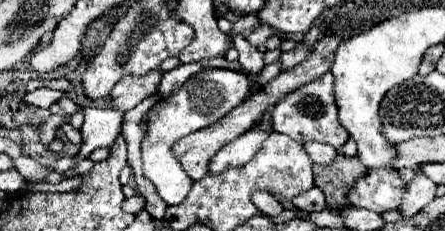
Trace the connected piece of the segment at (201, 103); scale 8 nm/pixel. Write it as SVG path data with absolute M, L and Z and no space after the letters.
M204 69L192 75L174 95L158 99L156 105L148 111L148 131L142 139L144 177L150 183L154 183L158 195L168 205L182 203L192 189L192 181L186 181L188 177L172 153L174 143L198 129L214 125L232 109L236 109L250 93L252 93L252 81L248 73L232 69Z

